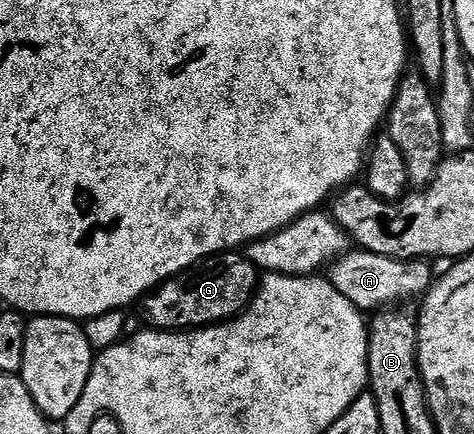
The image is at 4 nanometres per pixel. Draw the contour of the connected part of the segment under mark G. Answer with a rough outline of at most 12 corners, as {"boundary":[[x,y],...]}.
{"boundary":[[218,253],[143,298],[152,329],[202,329],[239,316],[261,274]]}

